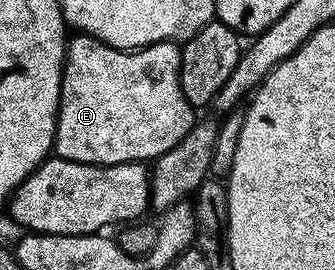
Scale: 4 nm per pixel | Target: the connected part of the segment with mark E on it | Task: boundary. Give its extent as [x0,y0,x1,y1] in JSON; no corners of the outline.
[53,34,195,164]

